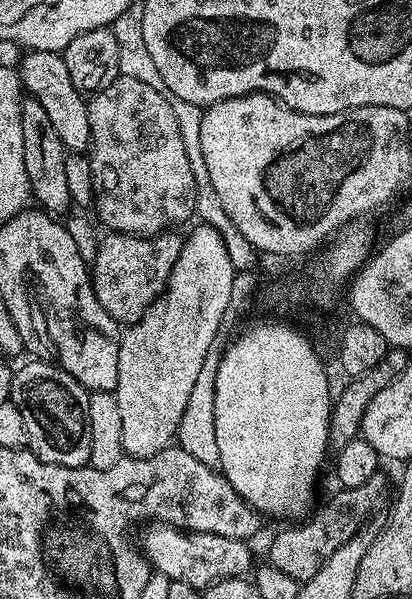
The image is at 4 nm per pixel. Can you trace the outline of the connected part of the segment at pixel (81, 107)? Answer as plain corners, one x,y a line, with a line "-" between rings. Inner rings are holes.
30,50
22,53
19,77
28,97
39,100
55,132
59,132
59,140
63,140
66,151
85,152
89,149
91,124
89,123
89,103
86,95
71,84
71,75
67,73
64,57
56,50

